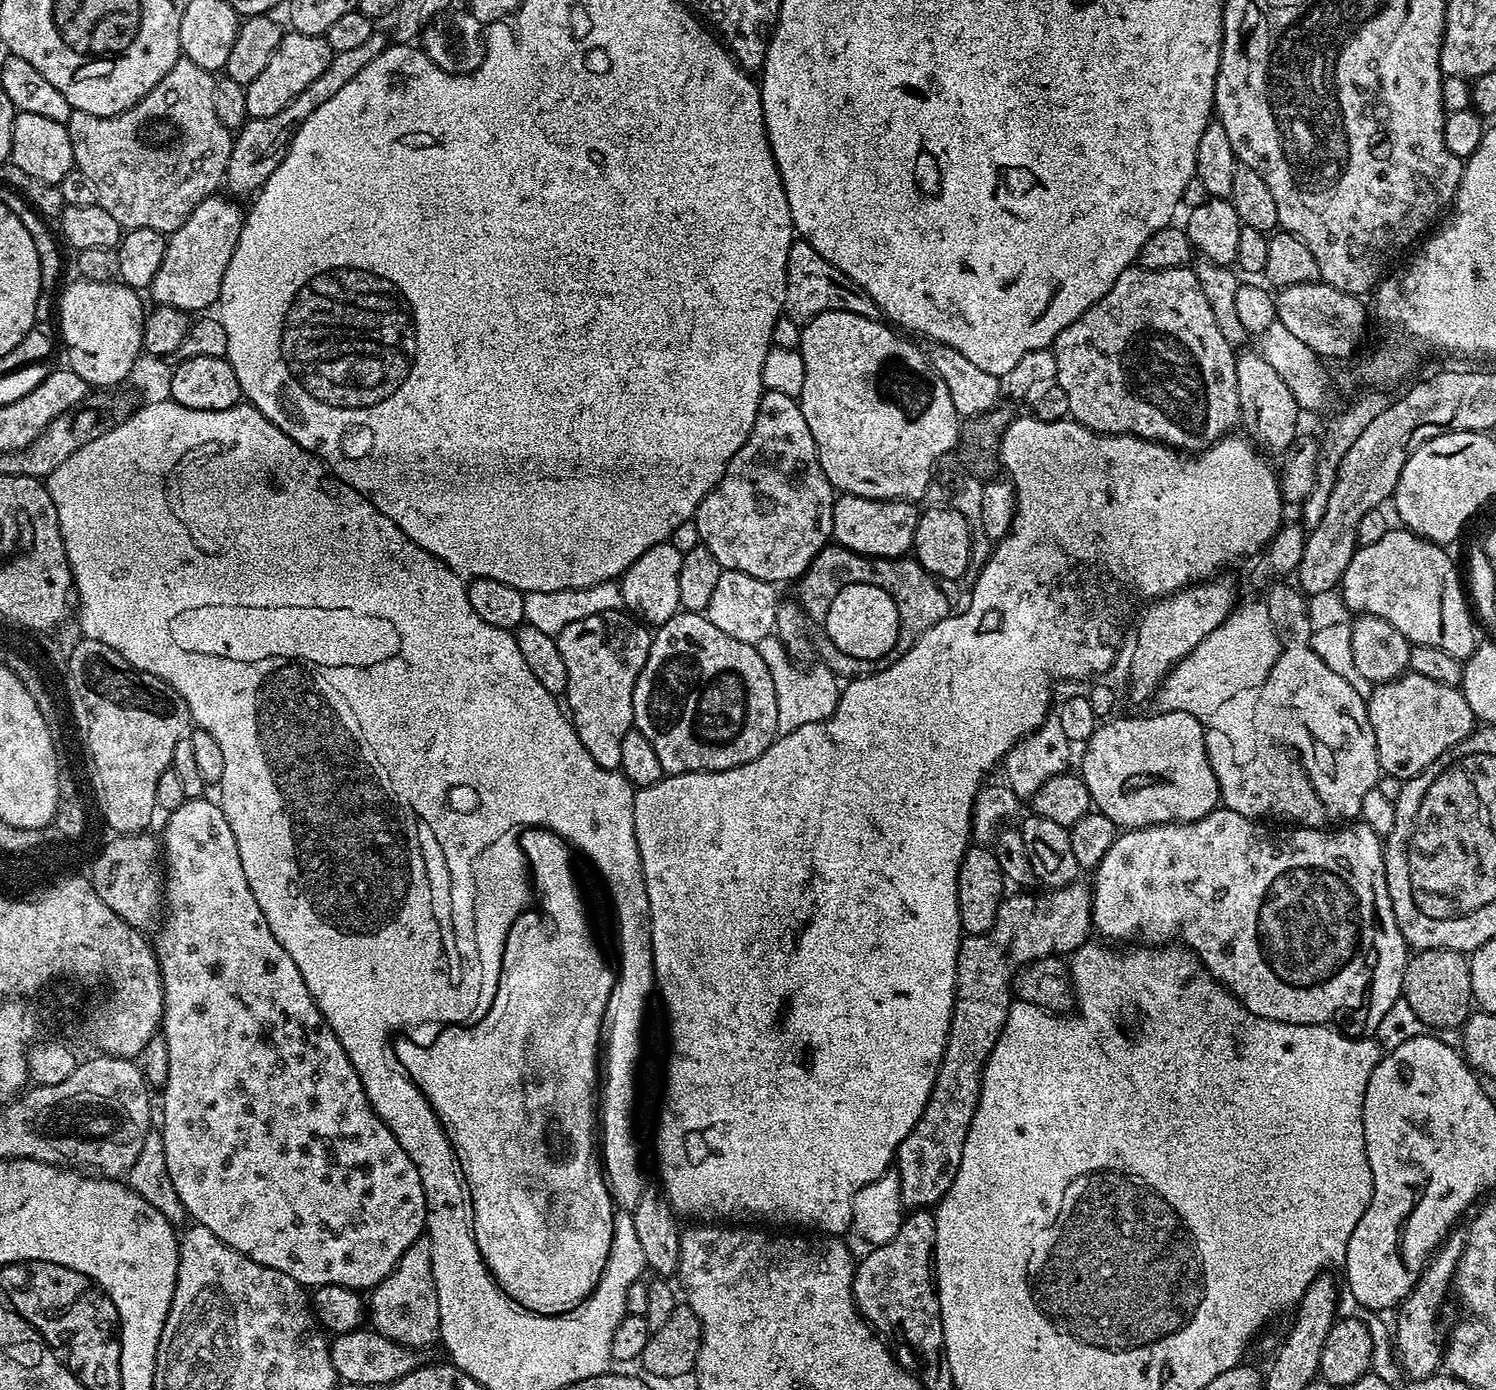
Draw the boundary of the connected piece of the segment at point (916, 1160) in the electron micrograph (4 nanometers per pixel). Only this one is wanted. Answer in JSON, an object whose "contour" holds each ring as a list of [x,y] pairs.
{"contour":[[[1076,880],[1065,888],[1051,889],[1037,897],[1032,894],[1007,895],[996,912],[995,926],[981,936],[970,934],[961,941],[956,967],[955,1008],[951,1014],[951,1026],[938,1078],[922,1110],[922,1118],[918,1118],[914,1130],[910,1130],[910,1134],[906,1134],[898,1146],[894,1161],[895,1172],[900,1176],[901,1198],[909,1209],[928,1210],[939,1204],[950,1190],[954,1174],[958,1174],[962,1146],[966,1146],[966,1134],[970,1132],[970,1122],[980,1097],[980,1074],[989,1054],[995,1051],[998,1034],[1008,1017],[1008,1008],[1012,1003],[1012,979],[1017,970],[1038,957],[1071,953],[1089,939],[1088,932],[1092,930],[1092,895],[1091,889],[1080,883]]]}

